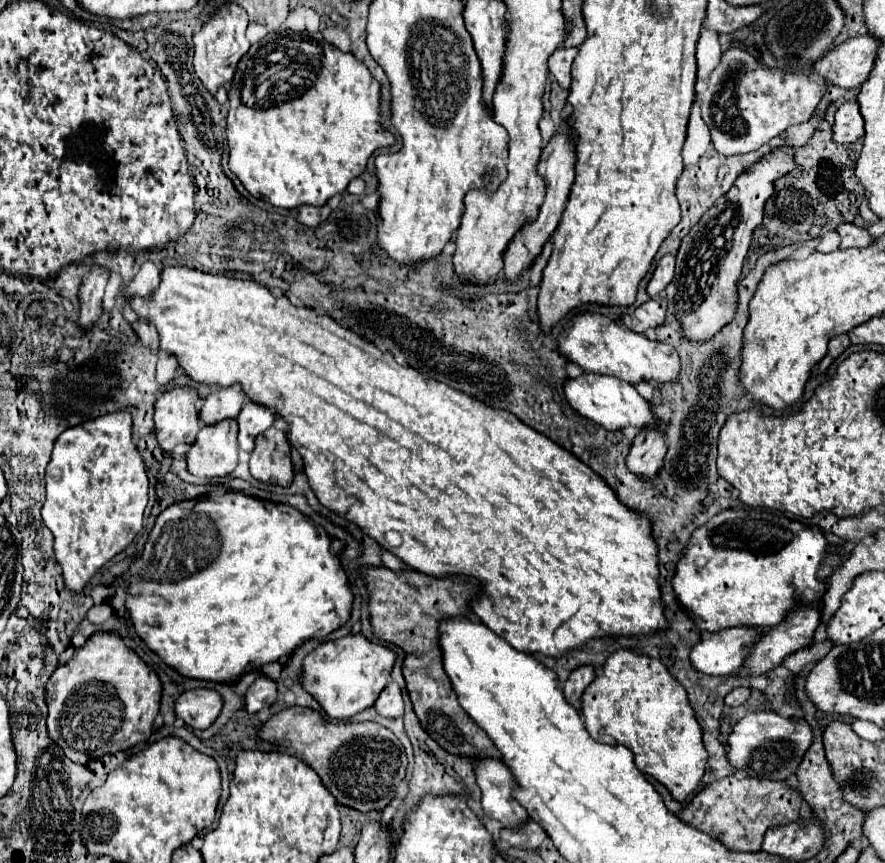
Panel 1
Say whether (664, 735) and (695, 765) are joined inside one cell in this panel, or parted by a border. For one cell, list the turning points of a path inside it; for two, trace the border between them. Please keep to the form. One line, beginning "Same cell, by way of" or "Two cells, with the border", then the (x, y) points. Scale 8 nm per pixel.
Same cell, by way of (673, 755)

